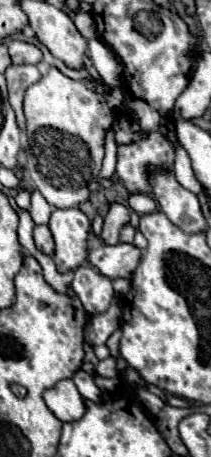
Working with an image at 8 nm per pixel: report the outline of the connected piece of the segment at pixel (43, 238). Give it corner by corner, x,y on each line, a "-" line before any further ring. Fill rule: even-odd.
35,226
33,230
33,238
35,238
35,244
37,244
37,250
41,250
43,254
47,256
53,256
53,236
51,236
51,230
47,226

